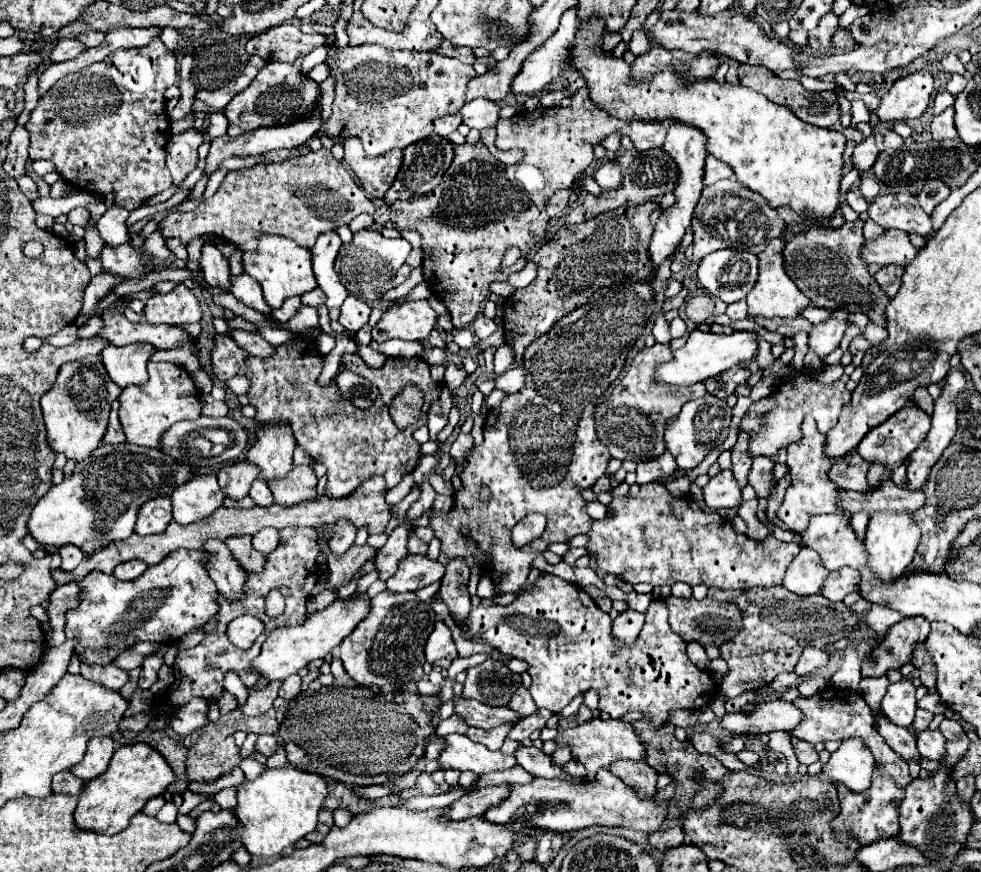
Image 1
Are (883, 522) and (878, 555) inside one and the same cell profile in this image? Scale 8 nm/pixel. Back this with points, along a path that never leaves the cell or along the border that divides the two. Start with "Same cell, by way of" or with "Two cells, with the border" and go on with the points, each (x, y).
Same cell, by way of (883, 541)

